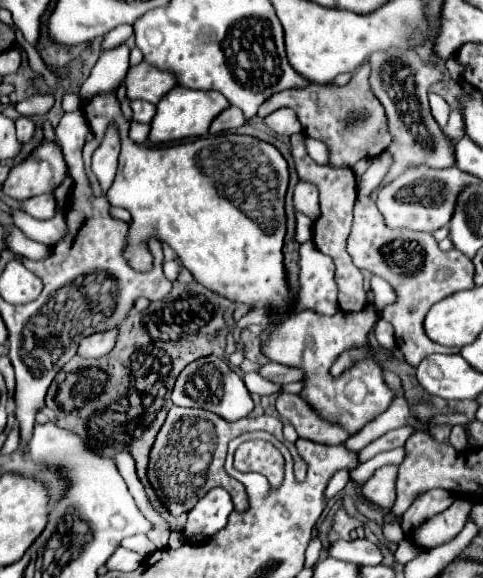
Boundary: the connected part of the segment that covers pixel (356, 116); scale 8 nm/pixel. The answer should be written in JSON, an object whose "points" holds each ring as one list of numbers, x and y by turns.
{"points":[[365,62,349,80,349,84,337,86,321,86,309,84,301,90,285,90,269,100,265,100,259,108,259,116,267,116,277,108,291,108,299,116,303,132,311,138,321,140,329,148,329,164,333,168,353,168,361,158,379,156,389,144,391,134,387,128,387,116,379,100,369,88,371,68]]}

